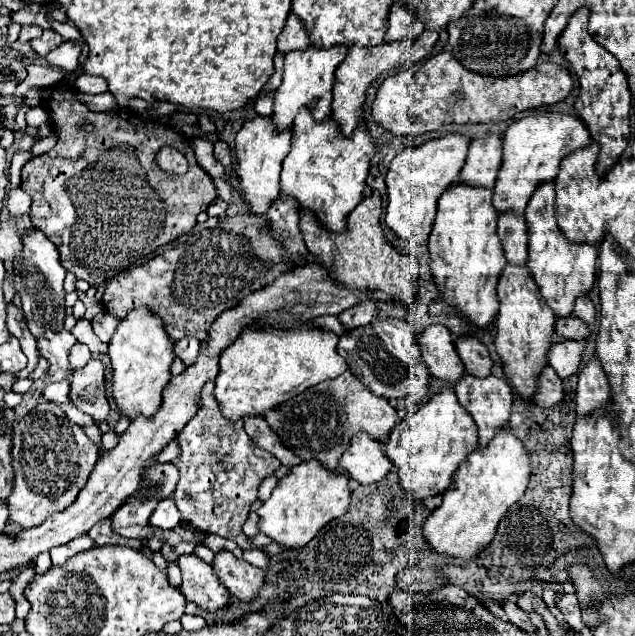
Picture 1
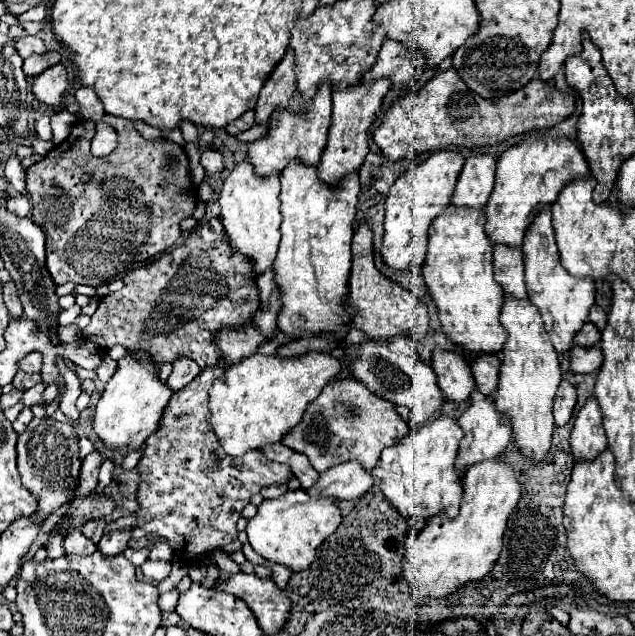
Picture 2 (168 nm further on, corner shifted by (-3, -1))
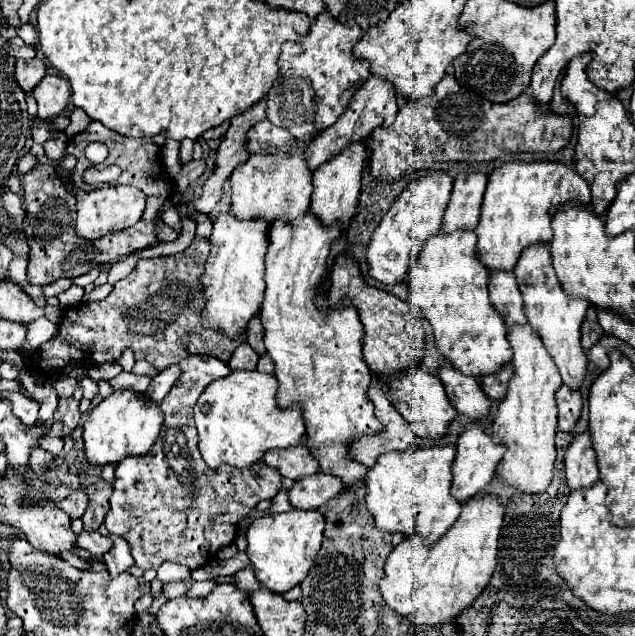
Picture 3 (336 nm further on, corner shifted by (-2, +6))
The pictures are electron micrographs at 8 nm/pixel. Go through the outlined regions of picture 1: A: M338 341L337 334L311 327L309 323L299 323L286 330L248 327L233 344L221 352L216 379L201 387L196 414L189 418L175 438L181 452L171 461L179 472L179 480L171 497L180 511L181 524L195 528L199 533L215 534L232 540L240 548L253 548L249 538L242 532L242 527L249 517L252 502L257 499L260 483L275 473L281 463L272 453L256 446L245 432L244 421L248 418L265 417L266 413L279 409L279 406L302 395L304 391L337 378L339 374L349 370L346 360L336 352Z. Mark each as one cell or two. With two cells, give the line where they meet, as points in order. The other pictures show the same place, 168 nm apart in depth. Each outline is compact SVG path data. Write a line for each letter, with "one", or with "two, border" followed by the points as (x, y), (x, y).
A: two, border (213, 380), (212, 392), (219, 411), (229, 421), (243, 421)

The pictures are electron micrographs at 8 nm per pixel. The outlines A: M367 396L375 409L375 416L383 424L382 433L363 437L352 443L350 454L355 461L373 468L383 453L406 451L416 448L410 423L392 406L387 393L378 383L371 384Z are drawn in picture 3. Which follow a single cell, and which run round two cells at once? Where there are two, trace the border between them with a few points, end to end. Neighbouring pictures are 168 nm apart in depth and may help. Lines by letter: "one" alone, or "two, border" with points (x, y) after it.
A: one

